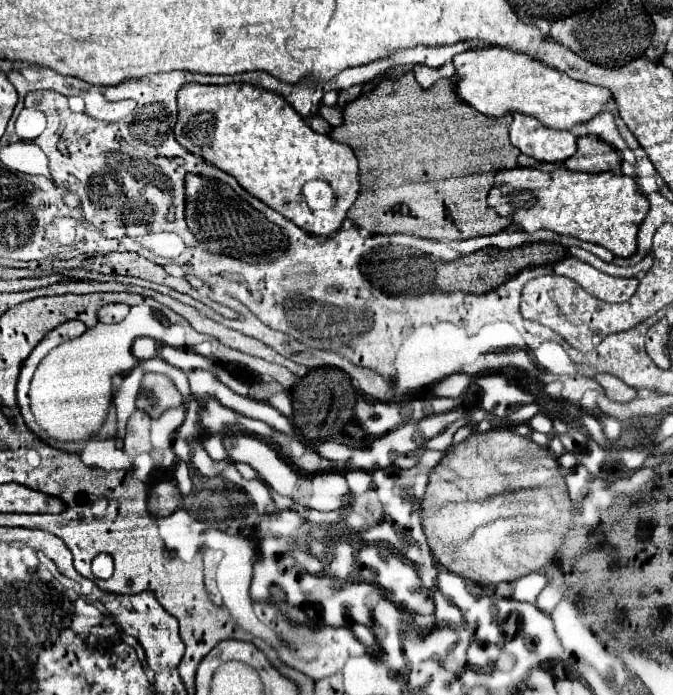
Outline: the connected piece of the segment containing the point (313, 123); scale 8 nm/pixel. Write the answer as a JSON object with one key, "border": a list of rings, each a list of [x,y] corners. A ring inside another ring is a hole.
{"border":[[[320,115],[310,117],[310,119],[308,119],[308,123],[310,123],[310,127],[312,127],[316,133],[320,133],[320,135],[328,135],[328,133],[332,131],[332,127],[328,125],[328,121],[324,121]]]}

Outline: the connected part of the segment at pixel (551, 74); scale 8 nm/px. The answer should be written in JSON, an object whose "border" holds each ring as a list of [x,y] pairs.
{"border":[[[504,47],[468,49],[454,57],[456,87],[460,99],[490,117],[502,117],[506,113],[528,113],[540,123],[552,129],[572,129],[600,115],[612,93],[604,87],[570,79],[566,73],[548,67],[546,63]]]}

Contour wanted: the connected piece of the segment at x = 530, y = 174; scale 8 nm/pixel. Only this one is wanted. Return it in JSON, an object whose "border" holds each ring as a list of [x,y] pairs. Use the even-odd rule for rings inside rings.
{"border":[[[524,167],[500,171],[500,173],[496,173],[496,185],[488,195],[488,205],[494,207],[494,211],[498,215],[512,217],[512,221],[526,233],[550,229],[558,235],[572,235],[582,241],[598,243],[598,245],[610,249],[612,253],[616,253],[618,257],[634,255],[636,245],[638,245],[636,237],[638,237],[640,223],[644,221],[644,217],[650,209],[648,197],[640,191],[634,177],[626,177],[622,173],[612,173],[612,171],[598,173],[598,175],[578,173],[578,171],[570,171],[566,167],[554,169],[550,173],[544,173],[538,169],[524,169]]]}

